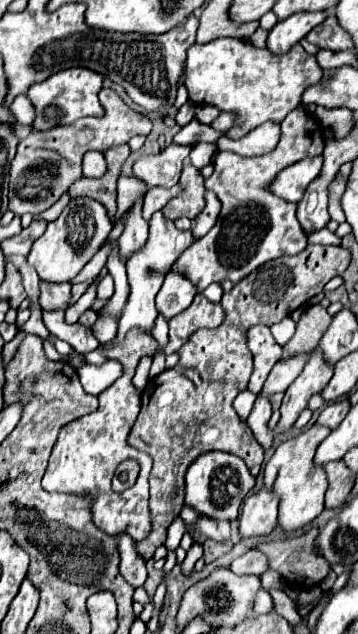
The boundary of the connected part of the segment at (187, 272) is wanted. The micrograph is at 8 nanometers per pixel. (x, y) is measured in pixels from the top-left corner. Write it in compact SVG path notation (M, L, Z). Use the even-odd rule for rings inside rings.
M292 111L282 121L282 137L272 153L262 157L242 157L232 151L218 151L214 157L214 173L206 179L206 187L222 201L218 223L210 233L190 245L190 249L174 261L170 271L182 273L198 291L204 291L214 281L222 283L224 279L230 279L232 283L238 283L266 261L300 253L306 247L306 233L296 219L296 203L274 197L266 191L266 185L284 167L320 155L322 149L324 139L320 125L308 113Z

